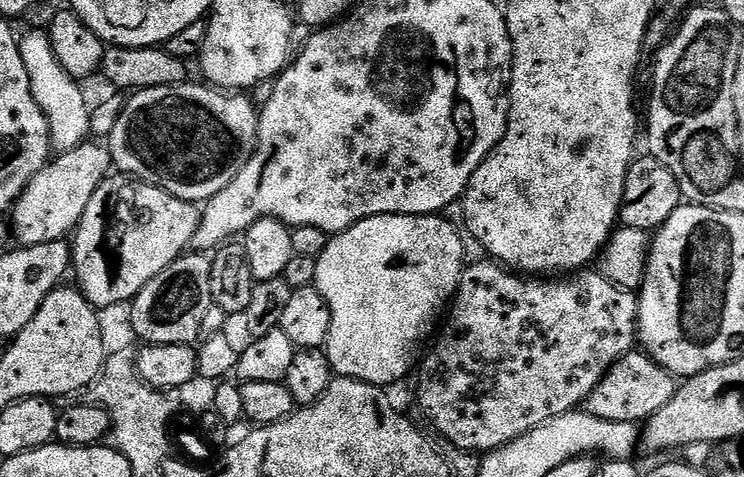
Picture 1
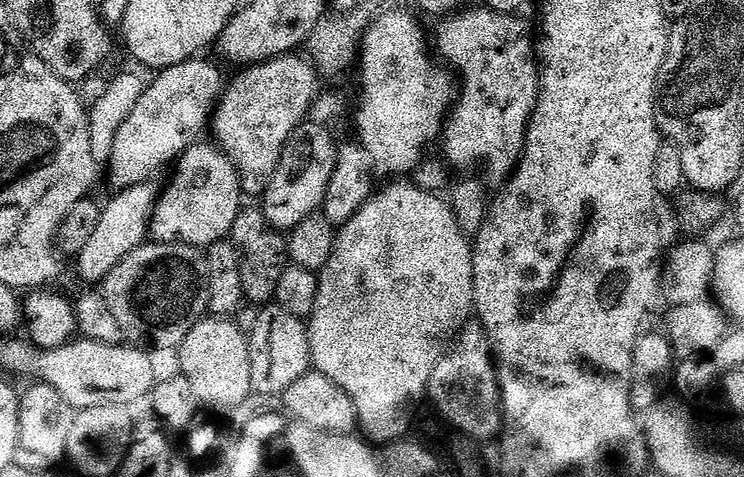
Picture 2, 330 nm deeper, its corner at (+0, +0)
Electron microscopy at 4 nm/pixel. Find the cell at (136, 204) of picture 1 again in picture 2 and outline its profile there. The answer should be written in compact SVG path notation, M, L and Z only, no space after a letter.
M204 143L193 144L175 161L176 173L168 189L159 193L152 210L150 236L153 241L191 244L204 250L231 233L234 218L238 218L242 207L240 176L225 152L215 143Z

